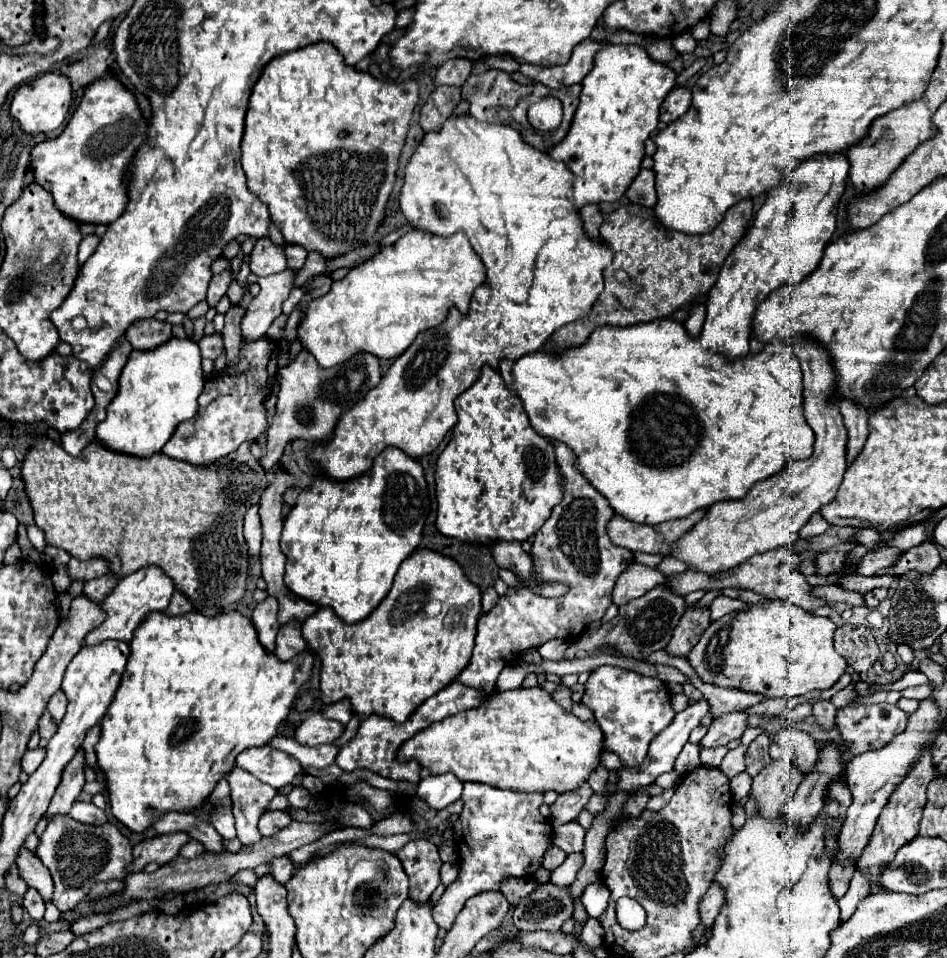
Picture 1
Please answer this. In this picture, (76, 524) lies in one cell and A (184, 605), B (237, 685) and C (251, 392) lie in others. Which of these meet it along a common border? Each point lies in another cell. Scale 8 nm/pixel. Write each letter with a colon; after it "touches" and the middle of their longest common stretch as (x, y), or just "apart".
A: touches (186, 597)
B: touches (211, 616)
C: touches (202, 466)

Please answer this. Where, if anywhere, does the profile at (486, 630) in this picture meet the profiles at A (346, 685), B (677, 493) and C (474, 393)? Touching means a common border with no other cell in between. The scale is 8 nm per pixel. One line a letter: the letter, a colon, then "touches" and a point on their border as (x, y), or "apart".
A: touches (472, 649)
B: touches (577, 468)
C: touches (561, 484)

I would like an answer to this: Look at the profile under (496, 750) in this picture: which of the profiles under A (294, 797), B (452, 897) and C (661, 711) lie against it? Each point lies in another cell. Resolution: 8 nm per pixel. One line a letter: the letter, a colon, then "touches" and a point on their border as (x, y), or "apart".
A: apart
B: touches (501, 789)
C: touches (602, 733)

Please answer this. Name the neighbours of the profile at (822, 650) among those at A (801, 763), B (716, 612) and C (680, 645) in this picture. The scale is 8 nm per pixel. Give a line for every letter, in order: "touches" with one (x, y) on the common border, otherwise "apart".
A: apart
B: touches (731, 612)
C: touches (699, 640)

